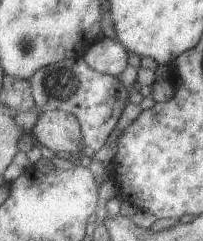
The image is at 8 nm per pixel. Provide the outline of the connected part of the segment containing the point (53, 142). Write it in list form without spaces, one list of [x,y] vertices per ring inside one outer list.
[[[59,109],[41,112],[29,134],[34,144],[46,146],[55,154],[77,152],[83,146],[78,120]]]

